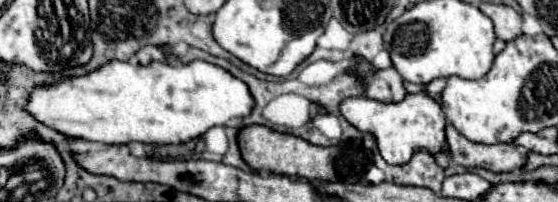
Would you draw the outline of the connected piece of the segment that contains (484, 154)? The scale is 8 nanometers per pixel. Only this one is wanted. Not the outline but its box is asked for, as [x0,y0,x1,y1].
[446,124,528,172]

